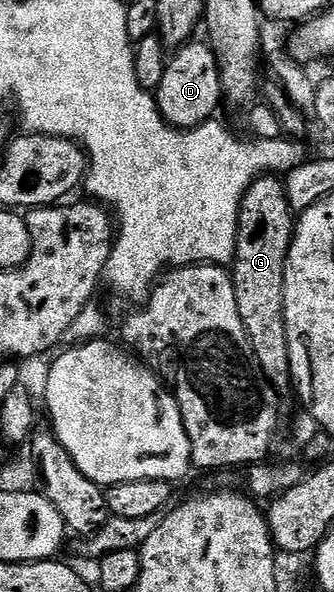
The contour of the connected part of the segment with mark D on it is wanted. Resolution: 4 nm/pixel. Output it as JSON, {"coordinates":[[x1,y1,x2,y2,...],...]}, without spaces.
{"coordinates":[[192,41,178,48,176,56,166,64,159,89,154,92,155,104,171,127,192,129,212,122,219,102,222,104,225,99,215,51,206,42,199,42]]}

